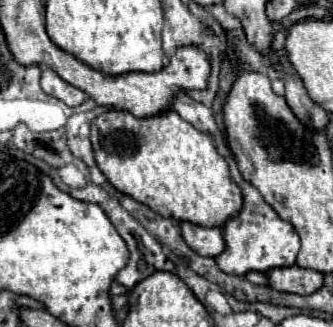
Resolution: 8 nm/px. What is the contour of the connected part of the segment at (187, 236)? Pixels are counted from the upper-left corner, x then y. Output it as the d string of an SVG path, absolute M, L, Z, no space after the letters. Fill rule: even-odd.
M180 222L180 230L186 244L200 256L218 258L218 254L222 254L222 250L226 248L222 228L204 228L190 222Z

